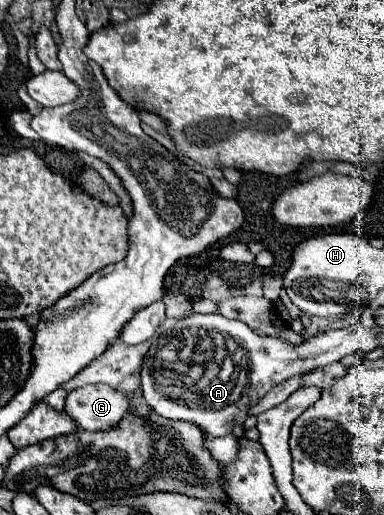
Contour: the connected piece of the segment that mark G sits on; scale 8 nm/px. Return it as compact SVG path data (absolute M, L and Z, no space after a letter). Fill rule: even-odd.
M86 385L66 397L66 413L76 419L80 429L108 431L130 413L128 395L108 385Z

